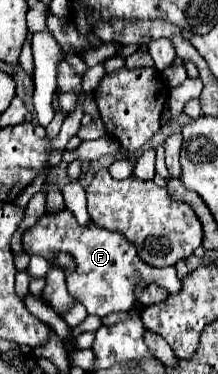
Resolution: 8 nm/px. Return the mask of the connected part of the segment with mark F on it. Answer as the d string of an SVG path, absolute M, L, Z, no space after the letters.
M61 211L55 215L43 215L37 225L25 231L23 249L29 255L43 255L47 261L53 259L55 251L67 251L75 257L77 269L67 275L69 295L73 295L81 305L85 305L89 315L107 317L115 311L129 311L135 303L135 285L137 283L157 283L163 285L171 295L179 293L183 287L183 279L177 277L175 267L149 267L143 263L135 251L135 247L125 241L115 231L103 229L95 223L89 227L81 227L73 213Z

